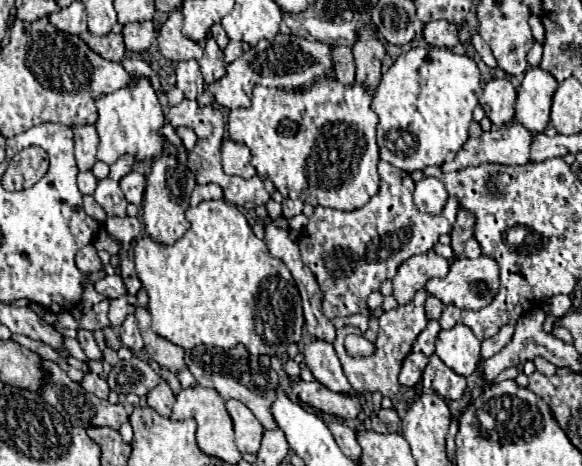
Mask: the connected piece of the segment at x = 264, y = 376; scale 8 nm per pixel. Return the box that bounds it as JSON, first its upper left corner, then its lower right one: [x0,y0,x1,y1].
[184,344,278,430]

